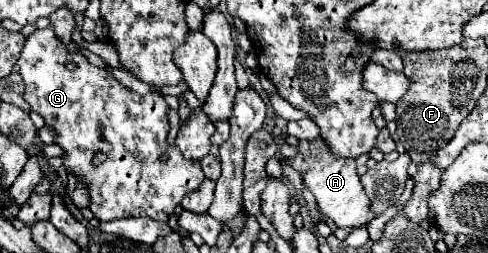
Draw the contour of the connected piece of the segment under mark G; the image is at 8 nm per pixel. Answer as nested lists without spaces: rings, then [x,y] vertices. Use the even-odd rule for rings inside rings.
[[[53,26],[45,30],[35,30],[17,60],[19,74],[25,82],[25,100],[33,112],[43,116],[45,126],[55,130],[55,144],[63,148],[63,166],[71,172],[77,182],[85,182],[89,190],[89,210],[99,222],[109,222],[119,216],[149,216],[155,222],[169,222],[169,216],[179,206],[187,192],[199,190],[205,174],[199,160],[185,160],[177,146],[167,144],[167,110],[163,96],[157,92],[139,96],[115,80],[107,70],[93,66],[82,53],[69,52],[65,44],[55,36]],[[67,62],[75,64],[75,70],[65,68]],[[97,152],[105,154],[105,162],[93,164]],[[169,152],[169,160],[161,162],[159,156]]]

